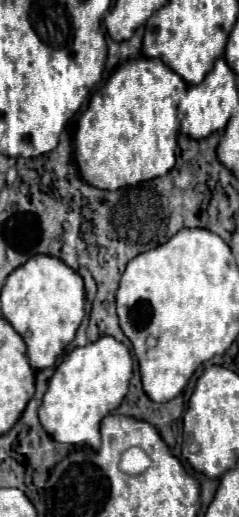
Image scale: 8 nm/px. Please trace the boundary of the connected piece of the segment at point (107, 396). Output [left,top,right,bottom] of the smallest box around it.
[40,336,130,450]

